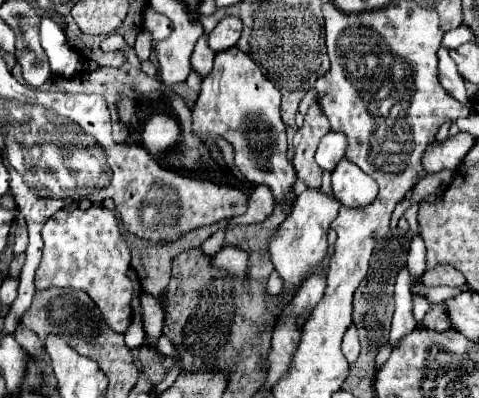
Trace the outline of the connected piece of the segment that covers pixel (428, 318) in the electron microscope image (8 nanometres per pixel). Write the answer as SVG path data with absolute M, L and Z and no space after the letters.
M443 304L439 306L433 306L425 316L423 320L419 322L419 328L427 328L427 330L435 330L435 332L441 332L441 330L447 330L447 320L445 320L445 314L443 314Z

